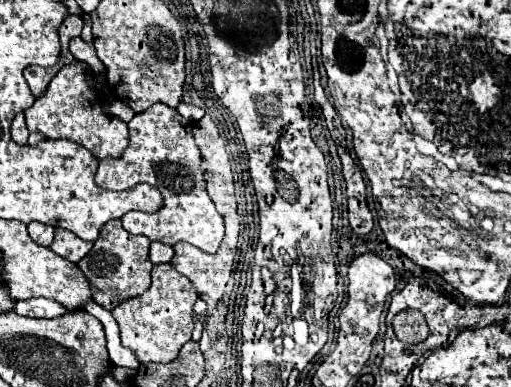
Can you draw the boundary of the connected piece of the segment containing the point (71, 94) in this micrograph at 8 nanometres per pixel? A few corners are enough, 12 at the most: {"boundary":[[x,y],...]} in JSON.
{"boundary":[[85,63],[63,67],[25,111],[29,131],[71,139],[97,159],[127,147]]}

